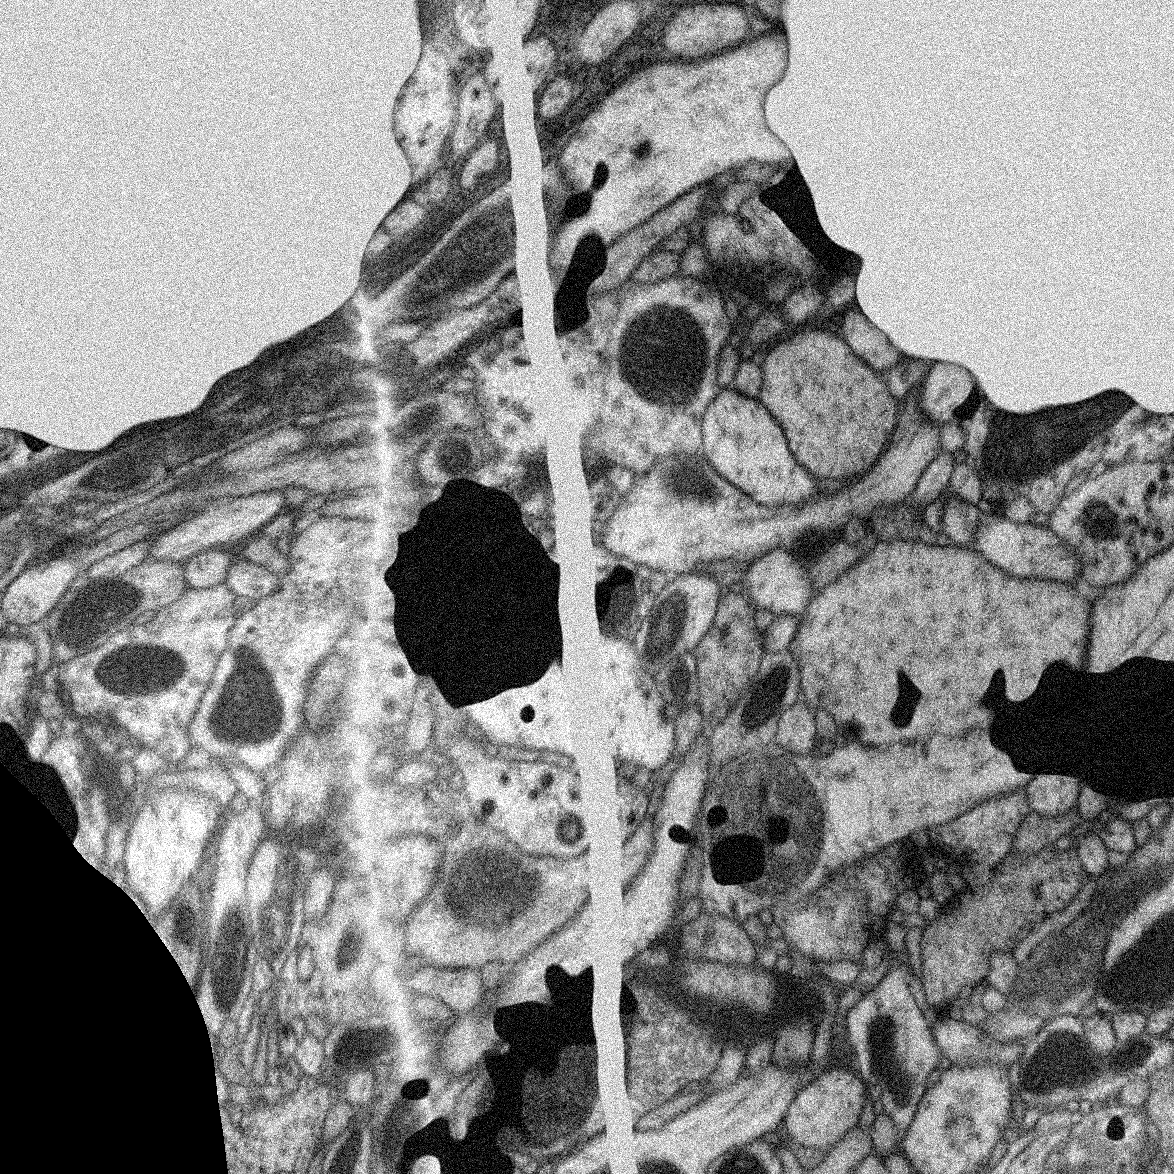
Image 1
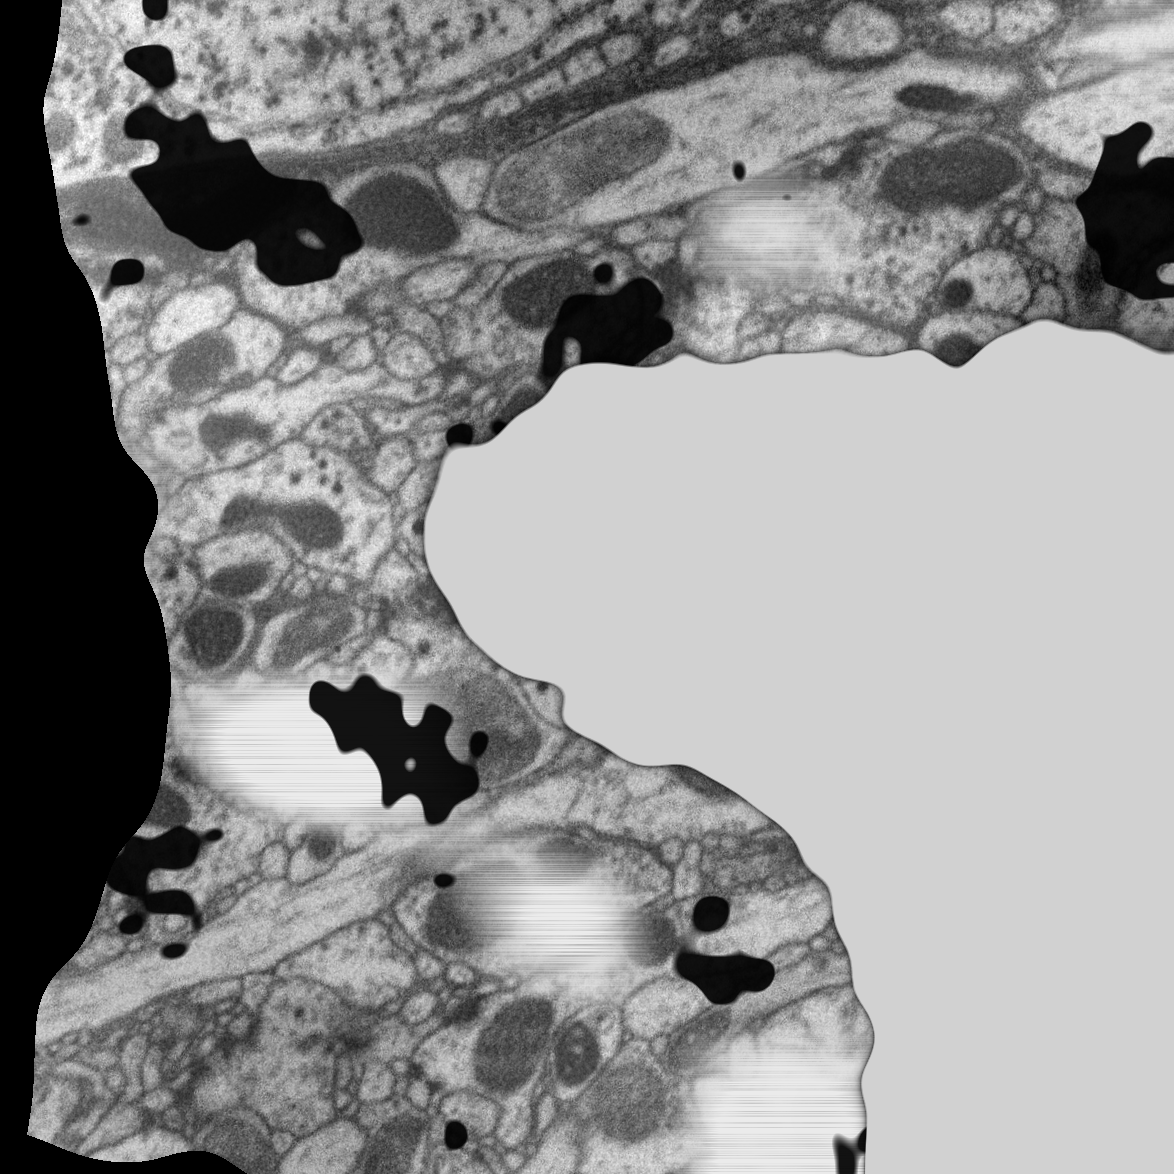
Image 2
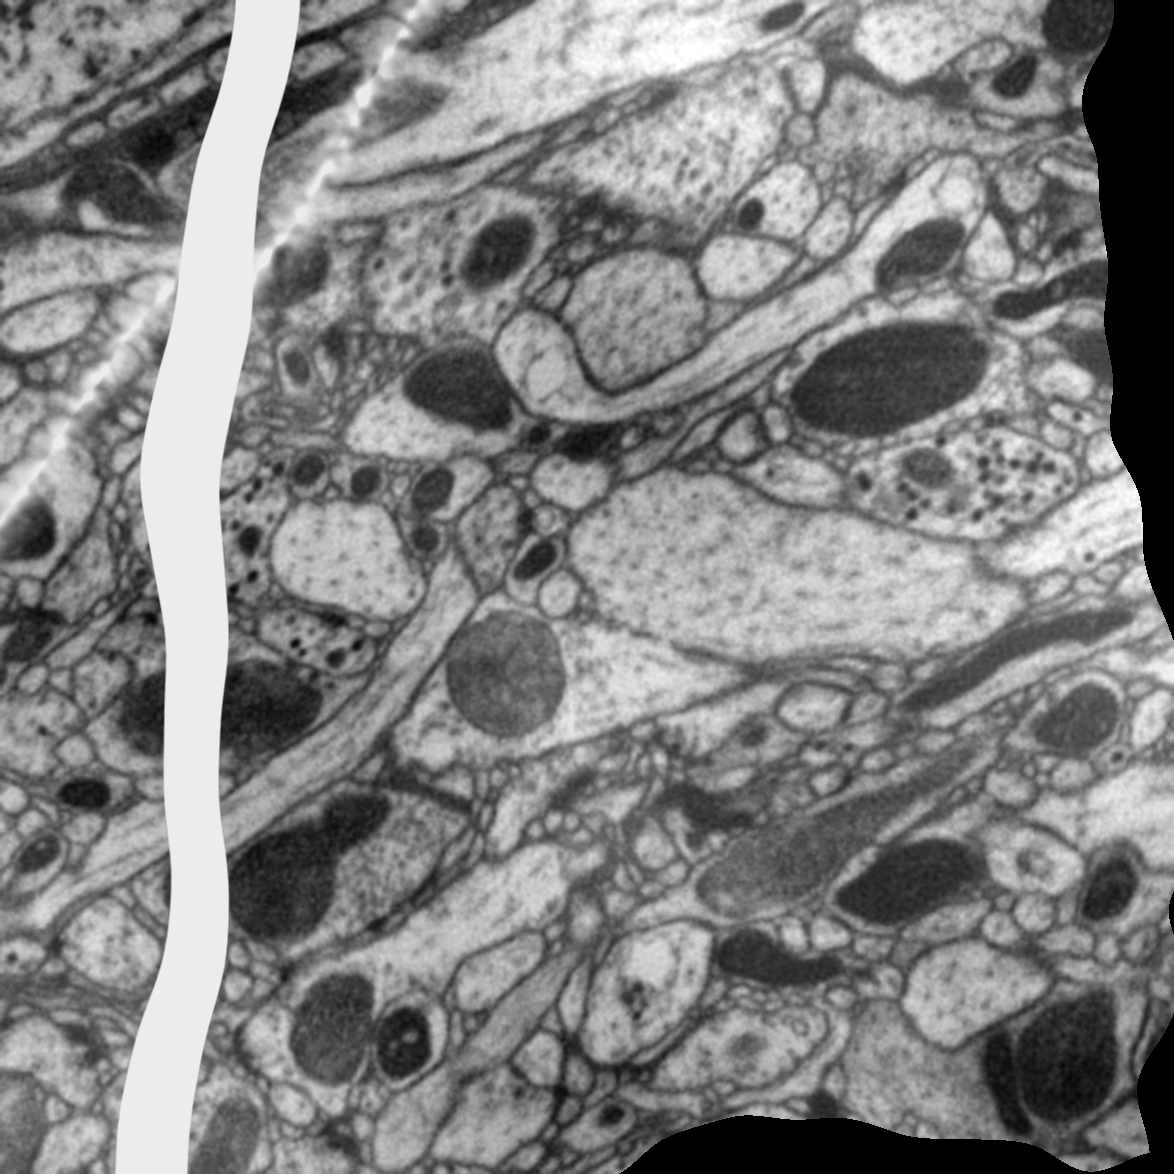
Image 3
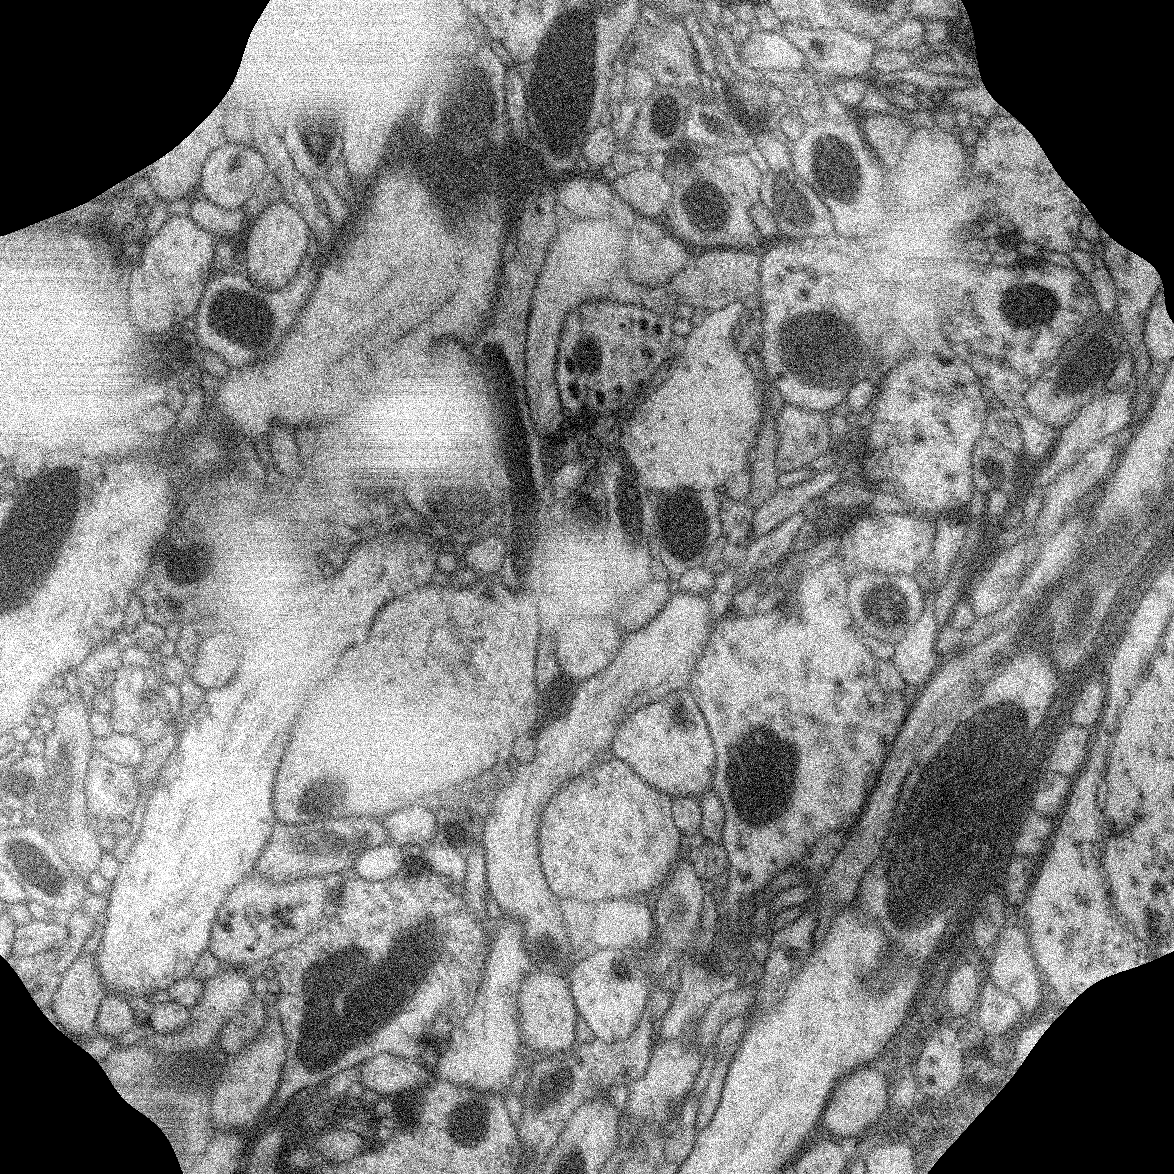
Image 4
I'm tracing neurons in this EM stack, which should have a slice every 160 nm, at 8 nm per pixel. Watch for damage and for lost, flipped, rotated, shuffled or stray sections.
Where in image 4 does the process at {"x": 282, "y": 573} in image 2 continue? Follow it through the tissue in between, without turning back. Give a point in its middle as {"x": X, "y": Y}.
{"x": 930, "y": 167}

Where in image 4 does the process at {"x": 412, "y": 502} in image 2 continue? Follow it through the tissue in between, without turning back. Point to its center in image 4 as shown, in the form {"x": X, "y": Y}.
{"x": 802, "y": 437}

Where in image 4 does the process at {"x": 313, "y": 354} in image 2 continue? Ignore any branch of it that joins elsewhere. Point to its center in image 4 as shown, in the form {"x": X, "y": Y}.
{"x": 1037, "y": 438}

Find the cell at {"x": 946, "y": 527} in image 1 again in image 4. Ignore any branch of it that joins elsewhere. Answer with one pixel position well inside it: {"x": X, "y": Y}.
{"x": 414, "y": 823}

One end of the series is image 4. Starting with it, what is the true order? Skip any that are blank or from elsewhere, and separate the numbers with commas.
4, 1, 3, 2

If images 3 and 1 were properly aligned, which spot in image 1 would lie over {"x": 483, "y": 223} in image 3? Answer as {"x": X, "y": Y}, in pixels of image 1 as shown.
{"x": 633, "y": 332}

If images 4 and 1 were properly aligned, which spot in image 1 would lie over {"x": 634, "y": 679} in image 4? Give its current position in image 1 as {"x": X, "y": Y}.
{"x": 739, "y": 518}

